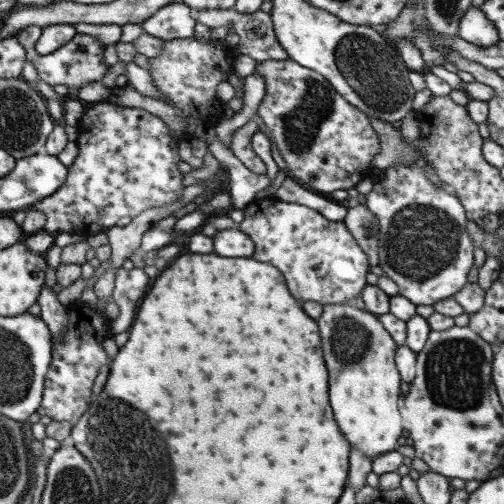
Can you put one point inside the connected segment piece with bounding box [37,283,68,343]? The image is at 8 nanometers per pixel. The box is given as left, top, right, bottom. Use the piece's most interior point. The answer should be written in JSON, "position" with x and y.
{"position":[53,313]}

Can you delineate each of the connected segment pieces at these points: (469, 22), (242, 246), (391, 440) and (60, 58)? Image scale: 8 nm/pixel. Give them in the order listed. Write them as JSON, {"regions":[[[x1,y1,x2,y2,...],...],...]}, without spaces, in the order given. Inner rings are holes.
{"regions":[[[471,6,461,18,459,37,480,47,492,46,500,40,494,23,476,6]],[[226,228,214,234,214,252,224,258,248,258,254,254,254,242,239,228]],[[354,304,324,305,324,312,318,320,324,360,330,374,330,404,334,410,334,418,346,436,346,440,360,448,373,460,388,451,396,451,398,438,406,427,403,424,399,405,402,401,400,392,400,373,395,363,397,344,391,334,384,328,377,315,362,310]],[[29,26,22,29,17,34,20,44,24,47,27,54,27,61,34,65,38,71,40,80,44,80,50,86,58,86,64,84,68,88,72,88,72,92,81,86,86,86,91,82,101,81,108,74,109,66,104,61,105,46,97,41,97,38,84,33,76,33,76,36,63,44,60,48,54,50,50,54,40,55,35,49,35,44,39,39,40,28,38,26]]]}

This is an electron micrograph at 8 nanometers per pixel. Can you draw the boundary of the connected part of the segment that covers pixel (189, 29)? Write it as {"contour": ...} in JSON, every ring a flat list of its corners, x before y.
{"contour":[[172,3,157,10,141,24,142,30,150,36,170,41,176,38,194,37,197,20,193,10,184,3]]}

